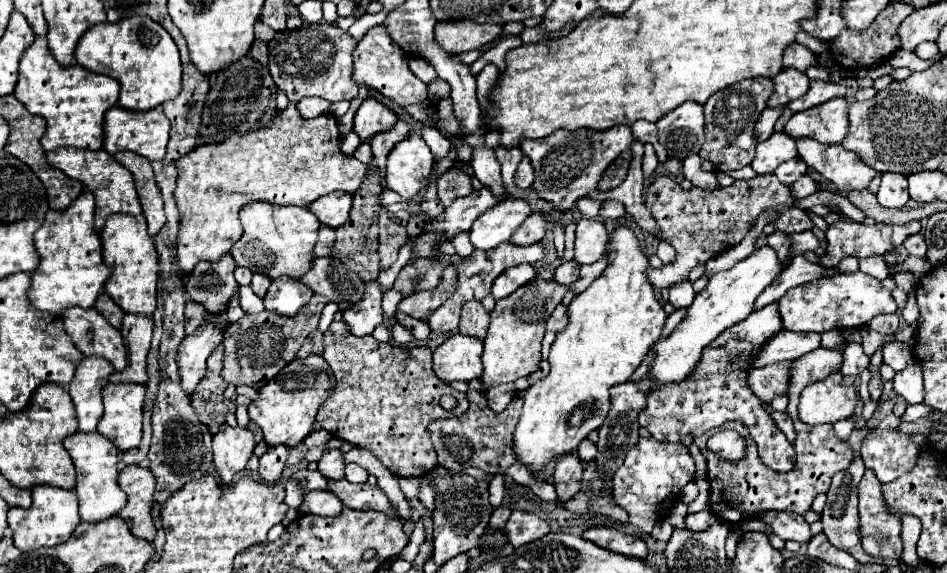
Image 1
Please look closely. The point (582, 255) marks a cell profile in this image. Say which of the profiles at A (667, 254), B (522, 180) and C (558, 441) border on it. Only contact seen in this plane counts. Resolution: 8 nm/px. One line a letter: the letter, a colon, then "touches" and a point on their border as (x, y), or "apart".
A: apart
B: apart
C: touches (607, 244)

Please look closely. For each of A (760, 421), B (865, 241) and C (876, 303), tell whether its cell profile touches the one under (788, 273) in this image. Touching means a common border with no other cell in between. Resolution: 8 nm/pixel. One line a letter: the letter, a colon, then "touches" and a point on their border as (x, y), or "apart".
A: touches (765, 305)
B: touches (820, 266)
C: touches (799, 285)

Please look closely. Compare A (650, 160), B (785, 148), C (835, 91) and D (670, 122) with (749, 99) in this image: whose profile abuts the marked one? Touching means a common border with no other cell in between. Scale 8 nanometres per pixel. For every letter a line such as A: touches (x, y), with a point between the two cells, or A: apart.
A: apart
B: touches (754, 154)
C: apart
D: touches (704, 128)

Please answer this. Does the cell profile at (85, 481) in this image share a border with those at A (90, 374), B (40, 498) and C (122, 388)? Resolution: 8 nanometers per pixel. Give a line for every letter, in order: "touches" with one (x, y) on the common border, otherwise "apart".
A: touches (86, 432)
B: touches (77, 505)
C: touches (109, 440)

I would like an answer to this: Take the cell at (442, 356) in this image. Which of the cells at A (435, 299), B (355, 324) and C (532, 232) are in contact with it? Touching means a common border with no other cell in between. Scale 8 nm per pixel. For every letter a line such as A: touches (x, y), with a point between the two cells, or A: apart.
A: apart
B: apart
C: apart

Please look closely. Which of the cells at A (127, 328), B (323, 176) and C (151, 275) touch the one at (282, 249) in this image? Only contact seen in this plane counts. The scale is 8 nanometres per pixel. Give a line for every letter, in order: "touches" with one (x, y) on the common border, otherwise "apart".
A: apart
B: touches (260, 202)
C: apart

